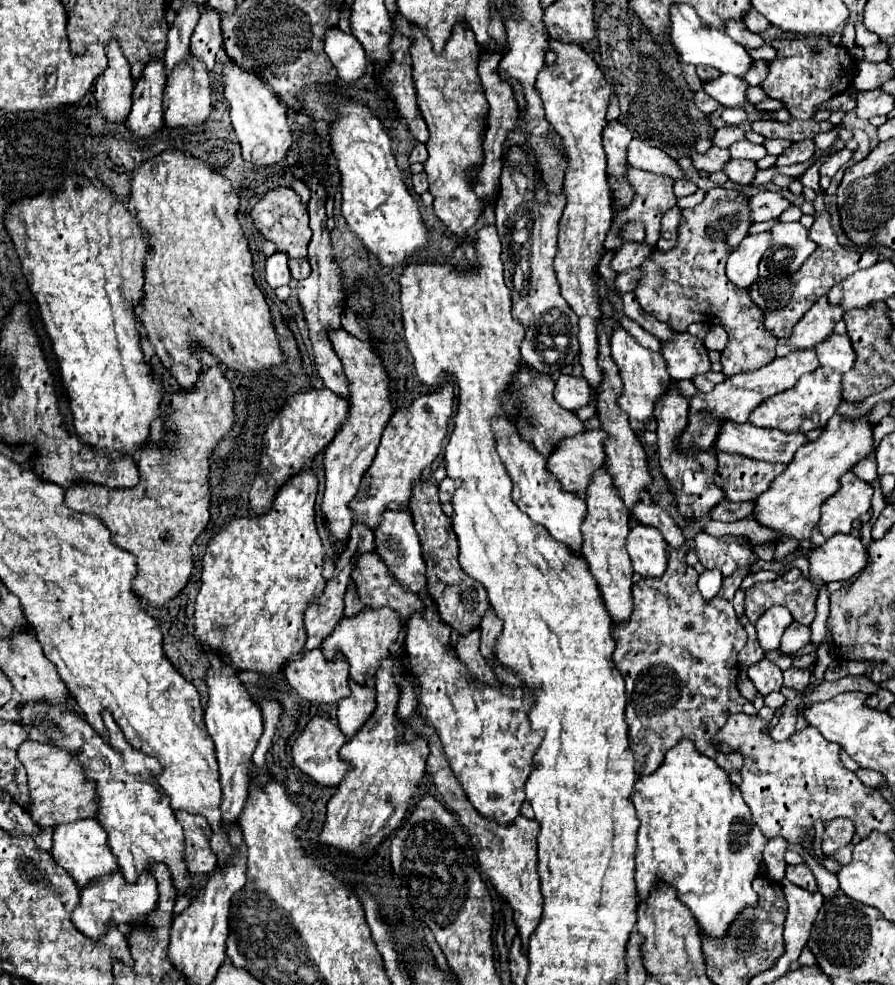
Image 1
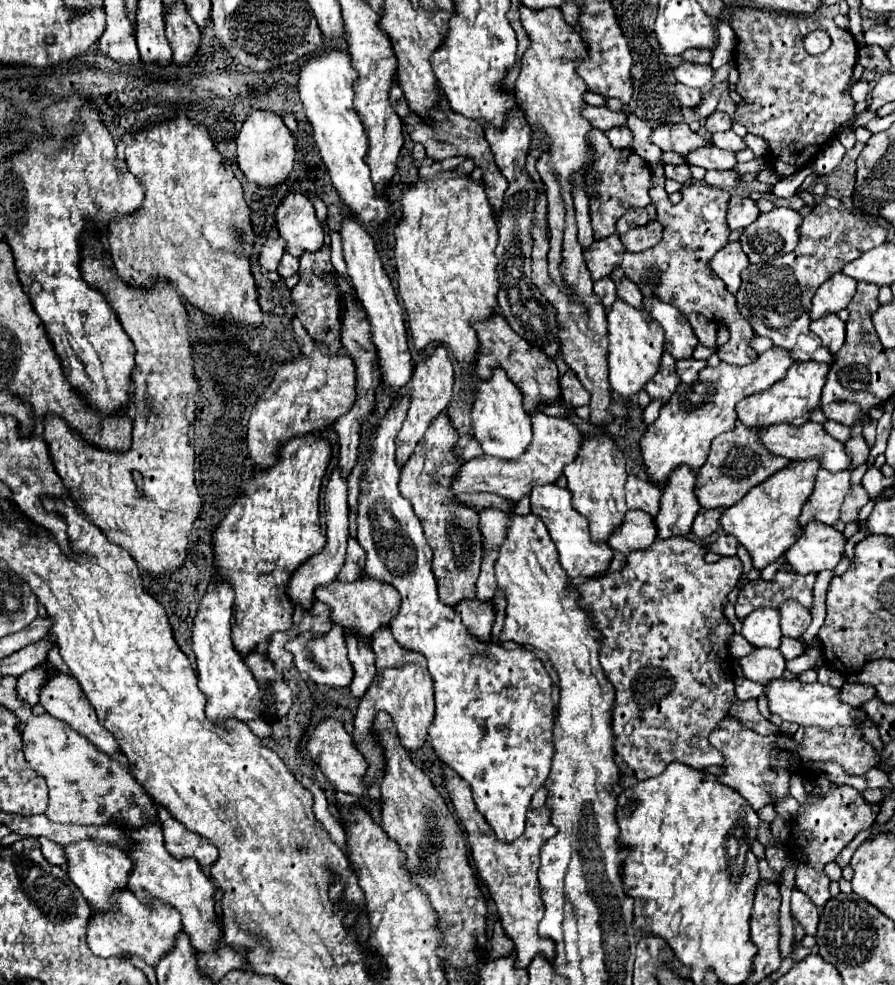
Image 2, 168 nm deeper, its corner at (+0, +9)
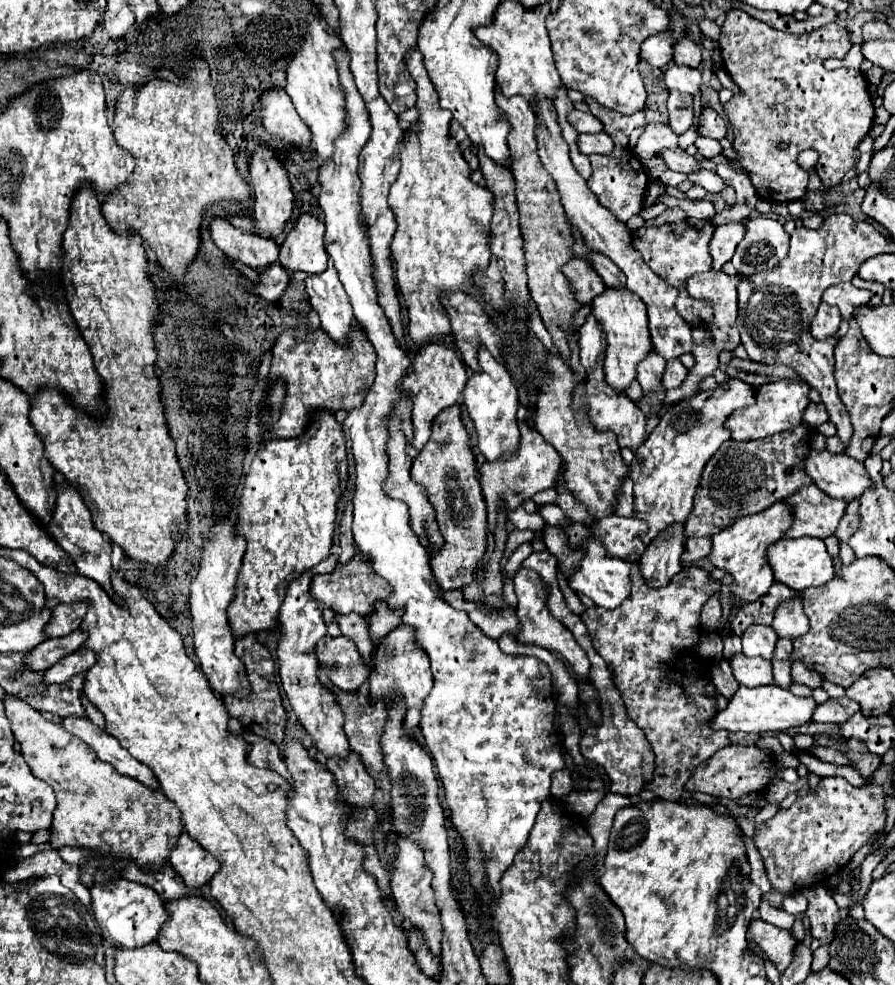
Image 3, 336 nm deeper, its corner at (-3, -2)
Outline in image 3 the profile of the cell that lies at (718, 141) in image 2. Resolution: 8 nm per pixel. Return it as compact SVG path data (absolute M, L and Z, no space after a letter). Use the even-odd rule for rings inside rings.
M697 137L695 145L697 145L697 149L699 149L699 153L701 153L703 157L715 157L715 155L721 155L721 151L723 151L723 147L721 147L721 143L719 143L717 139Z

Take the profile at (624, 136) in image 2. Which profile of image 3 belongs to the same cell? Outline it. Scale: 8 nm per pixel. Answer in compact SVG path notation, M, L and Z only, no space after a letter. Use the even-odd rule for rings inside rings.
M605 131L593 133L593 135L579 135L579 151L585 155L591 155L591 153L609 155L613 151L613 143Z

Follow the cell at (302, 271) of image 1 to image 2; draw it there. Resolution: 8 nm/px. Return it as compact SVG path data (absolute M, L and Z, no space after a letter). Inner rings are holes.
M284 252L284 256L282 256L280 266L278 266L278 270L276 270L276 272L280 274L280 278L288 278L288 276L296 274L296 272L298 272L298 258L294 258L292 254Z

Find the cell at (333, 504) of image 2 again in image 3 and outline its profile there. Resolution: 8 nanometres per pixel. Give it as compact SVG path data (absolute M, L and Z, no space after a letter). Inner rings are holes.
M337 555L327 557L319 565L311 567L297 579L293 579L287 587L285 601L279 611L279 631L281 631L281 641L277 647L277 661L279 661L279 675L283 681L283 689L289 697L289 703L293 705L301 725L307 729L307 733L313 737L315 747L325 755L325 757L345 757L349 751L349 743L343 731L343 711L337 705L335 691L331 691L327 685L319 681L319 663L315 657L315 647L317 643L325 637L327 627L323 621L323 605L315 601L309 595L309 585L315 575L331 573L337 567Z

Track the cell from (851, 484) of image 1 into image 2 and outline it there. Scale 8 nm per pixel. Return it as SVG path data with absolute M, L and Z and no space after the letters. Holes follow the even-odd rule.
M820 468L816 472L814 490L798 516L800 526L812 520L818 520L826 526L832 526L834 522L838 522L840 506L848 492L850 492L850 472L828 474L824 472L824 468Z

